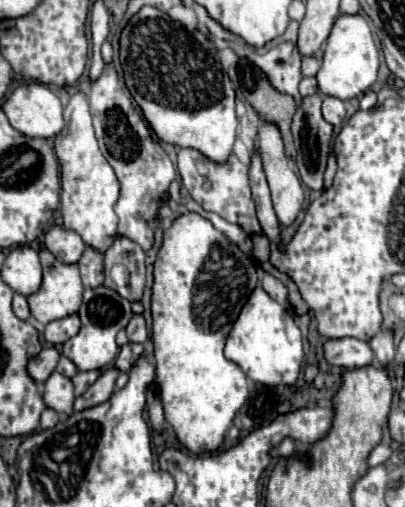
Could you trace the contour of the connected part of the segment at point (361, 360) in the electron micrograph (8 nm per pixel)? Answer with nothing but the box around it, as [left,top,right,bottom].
[324,339,374,369]

